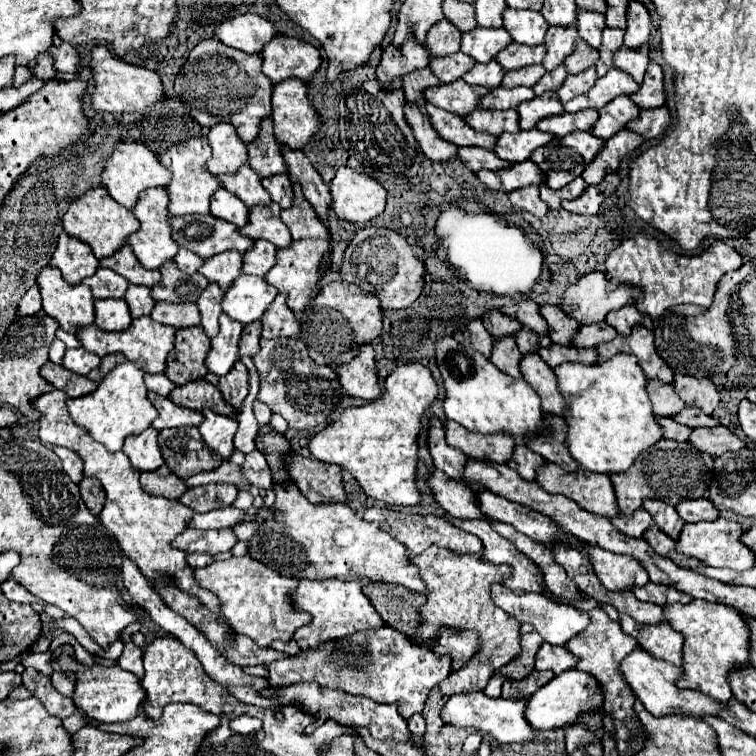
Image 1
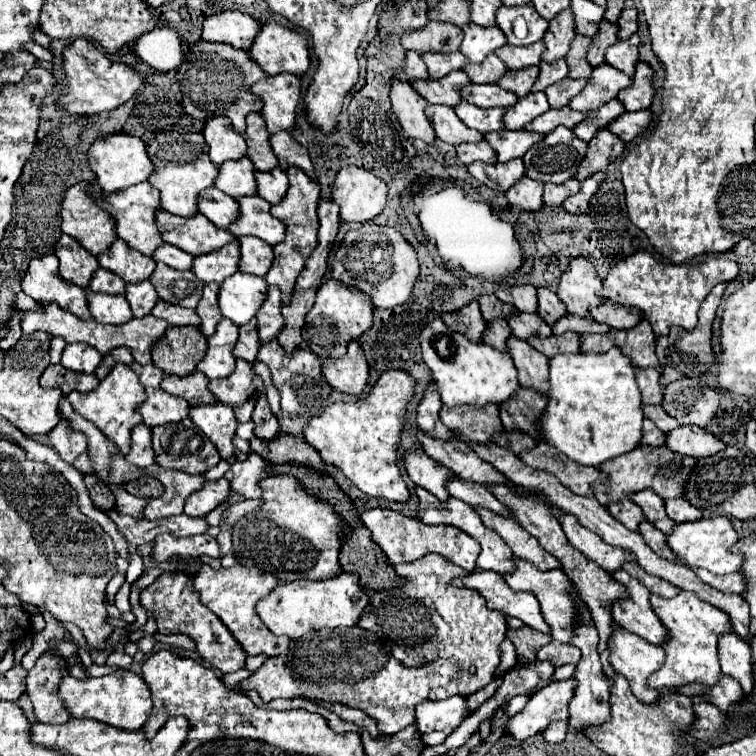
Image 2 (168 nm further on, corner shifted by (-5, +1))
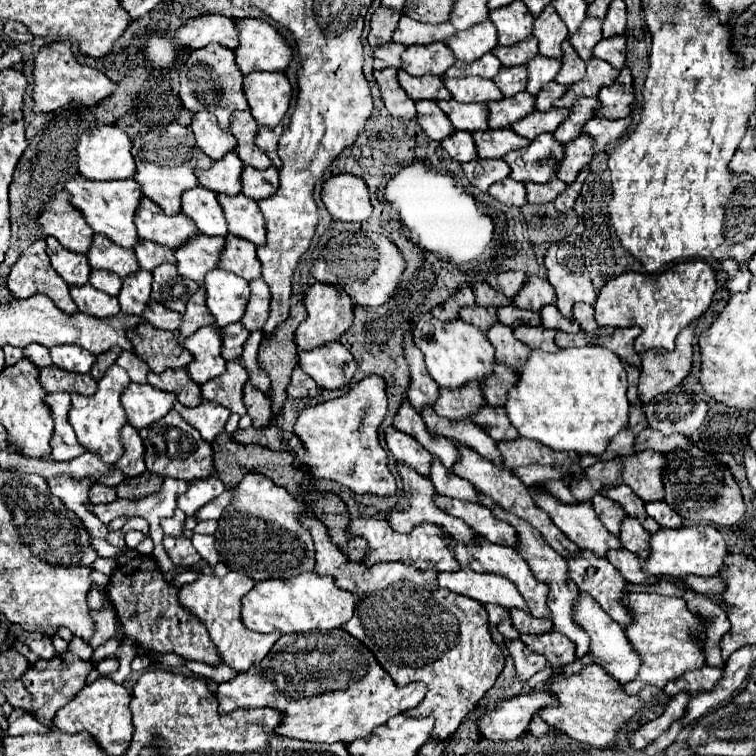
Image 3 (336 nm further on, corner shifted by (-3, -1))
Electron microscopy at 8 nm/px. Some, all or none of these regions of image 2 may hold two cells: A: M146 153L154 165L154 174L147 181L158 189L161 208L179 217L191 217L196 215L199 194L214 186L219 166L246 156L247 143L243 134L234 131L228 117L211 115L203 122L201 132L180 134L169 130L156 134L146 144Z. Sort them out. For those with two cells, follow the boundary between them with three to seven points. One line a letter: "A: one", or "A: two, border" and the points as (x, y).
A: two, border (201, 132), (208, 147), (209, 158), (218, 166)

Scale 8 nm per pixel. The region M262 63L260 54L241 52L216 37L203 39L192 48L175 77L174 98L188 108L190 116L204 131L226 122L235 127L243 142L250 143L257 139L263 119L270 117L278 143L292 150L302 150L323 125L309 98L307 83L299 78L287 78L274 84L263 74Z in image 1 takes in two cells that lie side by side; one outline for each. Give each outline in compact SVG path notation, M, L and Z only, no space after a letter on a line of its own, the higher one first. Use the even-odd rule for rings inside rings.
M216 37L203 39L192 48L175 77L174 98L188 108L190 116L204 131L226 122L235 127L243 142L253 142L263 119L272 114L274 83L263 74L262 63L260 54L241 52L226 46Z
M287 78L274 84L272 91L272 114L274 134L280 145L289 146L292 150L302 150L317 136L323 121L308 95L307 83L299 78Z

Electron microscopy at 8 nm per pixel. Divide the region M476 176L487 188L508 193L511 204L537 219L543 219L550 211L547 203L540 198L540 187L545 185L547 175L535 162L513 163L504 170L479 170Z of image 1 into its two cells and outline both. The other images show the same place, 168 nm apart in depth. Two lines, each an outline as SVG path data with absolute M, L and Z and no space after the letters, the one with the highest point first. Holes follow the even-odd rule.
M530 160L513 163L513 166L504 170L479 170L476 176L487 188L506 193L529 185L541 187L547 181L547 175L544 175L543 170Z
M529 185L509 192L508 198L511 204L533 214L537 219L543 219L550 211L547 203L540 198L540 187L536 185Z

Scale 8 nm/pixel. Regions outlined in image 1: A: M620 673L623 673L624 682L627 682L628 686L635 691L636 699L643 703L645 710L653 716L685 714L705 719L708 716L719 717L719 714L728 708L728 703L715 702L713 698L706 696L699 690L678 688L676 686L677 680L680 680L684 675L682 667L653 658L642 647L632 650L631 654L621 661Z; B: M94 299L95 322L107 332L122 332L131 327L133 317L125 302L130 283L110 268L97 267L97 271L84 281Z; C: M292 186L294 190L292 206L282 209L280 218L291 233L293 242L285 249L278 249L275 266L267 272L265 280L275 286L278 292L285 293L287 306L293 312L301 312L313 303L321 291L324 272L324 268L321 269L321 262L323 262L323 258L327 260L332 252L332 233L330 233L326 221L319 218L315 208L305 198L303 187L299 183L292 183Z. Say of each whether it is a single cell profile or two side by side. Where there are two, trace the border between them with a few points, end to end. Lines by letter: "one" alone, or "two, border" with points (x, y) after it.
A: one
B: two, border (94, 299), (109, 298), (123, 299)
C: one

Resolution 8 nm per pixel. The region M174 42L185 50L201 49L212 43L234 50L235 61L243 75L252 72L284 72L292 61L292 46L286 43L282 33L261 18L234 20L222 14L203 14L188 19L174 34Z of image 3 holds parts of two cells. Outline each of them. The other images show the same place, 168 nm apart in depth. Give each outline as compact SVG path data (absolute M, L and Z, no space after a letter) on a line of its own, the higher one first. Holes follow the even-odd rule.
M203 14L188 19L174 34L174 42L185 50L201 49L212 43L235 50L239 45L237 20L222 14Z
M261 18L237 20L239 45L235 61L243 75L252 72L284 72L292 61L292 46L282 33Z

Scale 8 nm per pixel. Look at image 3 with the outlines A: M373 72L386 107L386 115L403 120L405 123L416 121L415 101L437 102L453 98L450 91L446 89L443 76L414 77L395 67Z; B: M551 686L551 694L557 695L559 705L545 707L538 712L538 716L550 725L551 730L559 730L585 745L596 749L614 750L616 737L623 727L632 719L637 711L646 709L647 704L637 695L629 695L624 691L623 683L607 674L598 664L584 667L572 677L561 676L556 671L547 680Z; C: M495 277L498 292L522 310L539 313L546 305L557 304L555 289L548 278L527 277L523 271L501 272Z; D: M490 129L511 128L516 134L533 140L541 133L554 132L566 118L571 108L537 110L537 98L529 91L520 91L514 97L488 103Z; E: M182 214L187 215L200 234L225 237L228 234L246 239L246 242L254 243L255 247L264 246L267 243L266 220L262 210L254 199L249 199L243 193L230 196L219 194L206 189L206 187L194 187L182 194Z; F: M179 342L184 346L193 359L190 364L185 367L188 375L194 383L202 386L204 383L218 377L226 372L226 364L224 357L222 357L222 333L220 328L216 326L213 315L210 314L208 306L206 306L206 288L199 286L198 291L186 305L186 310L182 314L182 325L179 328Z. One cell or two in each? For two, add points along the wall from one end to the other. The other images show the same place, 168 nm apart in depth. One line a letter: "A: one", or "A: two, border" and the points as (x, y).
A: two, border (399, 70), (396, 73), (399, 85), (414, 101)
B: one
C: two, border (527, 277), (519, 290), (513, 302)
D: two, border (537, 110), (516, 121), (511, 127)
E: two, border (218, 193), (217, 200), (221, 206), (228, 233)
F: two, border (214, 324), (205, 324), (181, 342)

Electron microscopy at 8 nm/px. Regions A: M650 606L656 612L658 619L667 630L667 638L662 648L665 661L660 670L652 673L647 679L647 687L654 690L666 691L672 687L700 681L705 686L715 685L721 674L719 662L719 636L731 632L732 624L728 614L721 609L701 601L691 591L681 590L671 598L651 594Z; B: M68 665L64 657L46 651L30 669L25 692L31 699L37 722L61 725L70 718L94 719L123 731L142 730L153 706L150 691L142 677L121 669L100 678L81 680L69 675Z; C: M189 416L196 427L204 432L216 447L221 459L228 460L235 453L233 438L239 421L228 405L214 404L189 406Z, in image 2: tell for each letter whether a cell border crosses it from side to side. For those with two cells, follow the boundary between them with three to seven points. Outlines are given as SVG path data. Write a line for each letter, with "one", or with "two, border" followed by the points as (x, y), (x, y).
A: one
B: two, border (68, 675), (59, 683), (57, 694), (70, 717)
C: one

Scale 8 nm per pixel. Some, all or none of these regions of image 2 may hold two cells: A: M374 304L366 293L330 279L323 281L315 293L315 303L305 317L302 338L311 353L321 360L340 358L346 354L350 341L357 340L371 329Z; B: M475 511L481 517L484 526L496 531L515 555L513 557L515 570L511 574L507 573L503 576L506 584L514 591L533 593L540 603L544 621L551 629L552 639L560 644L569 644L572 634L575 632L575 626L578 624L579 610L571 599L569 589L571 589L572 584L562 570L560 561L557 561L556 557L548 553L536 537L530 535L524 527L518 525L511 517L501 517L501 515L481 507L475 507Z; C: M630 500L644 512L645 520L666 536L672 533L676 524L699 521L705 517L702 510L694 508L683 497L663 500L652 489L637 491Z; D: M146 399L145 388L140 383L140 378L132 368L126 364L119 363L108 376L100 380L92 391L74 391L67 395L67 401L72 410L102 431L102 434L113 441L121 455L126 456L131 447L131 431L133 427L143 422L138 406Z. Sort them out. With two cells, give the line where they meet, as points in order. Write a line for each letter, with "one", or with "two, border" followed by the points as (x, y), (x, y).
A: one
B: two, border (514, 556), (529, 560), (541, 570), (560, 568)
C: two, border (664, 500), (665, 513), (677, 523)
D: one

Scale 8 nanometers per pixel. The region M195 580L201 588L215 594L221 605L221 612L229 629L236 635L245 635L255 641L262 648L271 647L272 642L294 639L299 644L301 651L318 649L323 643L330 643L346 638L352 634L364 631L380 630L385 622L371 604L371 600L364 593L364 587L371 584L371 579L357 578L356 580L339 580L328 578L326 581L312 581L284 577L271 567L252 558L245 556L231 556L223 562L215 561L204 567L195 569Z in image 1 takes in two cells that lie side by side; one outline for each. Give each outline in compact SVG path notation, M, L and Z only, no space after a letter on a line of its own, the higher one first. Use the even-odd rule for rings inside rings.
M249 554L212 562L196 568L194 573L199 586L215 594L219 600L229 629L233 629L236 635L248 636L262 648L271 647L275 641L292 640L295 630L312 620L309 613L296 609L292 601L299 579L284 577Z
M328 578L326 581L299 579L292 601L296 609L309 613L312 620L300 626L293 633L292 639L299 644L301 651L318 649L323 643L330 643L364 631L380 630L385 622L364 593L364 587L371 584L371 579L339 580Z

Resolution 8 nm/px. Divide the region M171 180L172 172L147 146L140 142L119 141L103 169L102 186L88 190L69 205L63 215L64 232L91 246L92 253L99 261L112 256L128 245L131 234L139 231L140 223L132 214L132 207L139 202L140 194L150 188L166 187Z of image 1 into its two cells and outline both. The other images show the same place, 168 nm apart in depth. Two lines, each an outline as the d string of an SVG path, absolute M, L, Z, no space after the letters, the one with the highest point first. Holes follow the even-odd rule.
M119 141L114 146L114 152L106 162L102 175L102 185L107 188L107 193L128 210L136 206L142 192L150 188L166 187L171 180L172 172L161 164L158 155L140 142L127 141Z
M98 186L87 193L80 195L69 205L67 212L63 215L64 232L79 241L86 242L91 246L92 253L101 261L106 256L112 256L116 251L121 250L123 246L128 245L128 239L135 231L139 231L140 223L137 217L113 200L113 197L107 193L105 186Z

